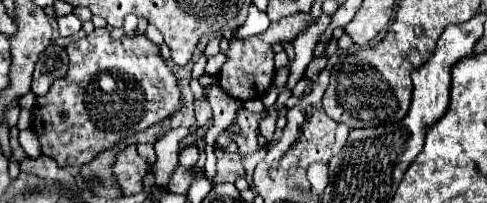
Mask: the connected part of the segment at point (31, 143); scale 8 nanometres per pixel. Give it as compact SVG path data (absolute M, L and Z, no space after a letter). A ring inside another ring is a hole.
M21 130L19 132L19 144L21 144L21 148L25 150L25 154L27 156L31 156L31 158L37 158L37 156L41 156L41 146L39 146L39 142L37 142L37 136L31 132L31 130Z

